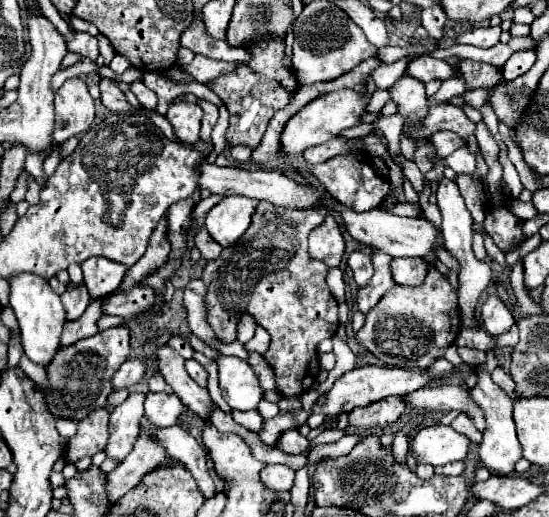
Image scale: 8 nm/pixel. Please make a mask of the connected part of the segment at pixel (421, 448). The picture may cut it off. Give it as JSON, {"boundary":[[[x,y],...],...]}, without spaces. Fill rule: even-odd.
{"boundary":[[[428,425],[422,427],[410,443],[412,457],[418,463],[428,465],[446,465],[452,461],[462,461],[468,453],[470,439],[458,431],[454,431],[450,425]]]}

